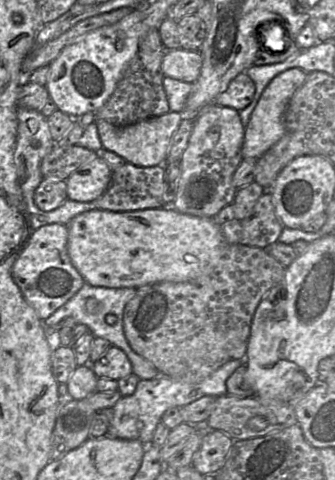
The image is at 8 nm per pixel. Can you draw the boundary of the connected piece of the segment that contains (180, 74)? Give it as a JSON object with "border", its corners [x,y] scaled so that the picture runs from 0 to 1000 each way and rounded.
{"border":[[[516,102],[490,108],[481,140],[490,158],[579,173],[597,156],[603,129],[594,106]]]}

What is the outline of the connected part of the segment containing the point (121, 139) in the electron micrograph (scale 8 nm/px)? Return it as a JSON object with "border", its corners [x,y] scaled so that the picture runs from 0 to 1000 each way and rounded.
{"border":[[[504,231],[481,242],[382,263],[346,263],[301,248],[290,248],[284,258],[307,310],[340,317],[397,344],[454,348],[493,340],[513,288],[540,250],[543,238]]]}

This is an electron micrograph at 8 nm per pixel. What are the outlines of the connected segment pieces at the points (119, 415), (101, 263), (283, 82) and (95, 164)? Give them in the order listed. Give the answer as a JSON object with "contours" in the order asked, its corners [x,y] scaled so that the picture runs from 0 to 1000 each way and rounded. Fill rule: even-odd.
{"contours":[[[[731,744],[687,748],[594,798],[555,798],[496,783],[415,792],[397,821],[361,825],[334,846],[334,871],[316,906],[331,913],[415,917],[427,925],[445,927],[463,892],[496,854],[510,848],[552,846],[615,823],[657,827],[678,821],[675,794],[722,758],[731,758]]],[[[513,429],[484,431],[484,433],[448,433],[448,435],[406,438],[406,440],[367,440],[367,442],[275,435],[227,448],[200,467],[200,473],[203,473],[200,521],[209,542],[221,552],[221,556],[248,577],[251,585],[266,594],[325,598],[325,600],[364,600],[364,598],[412,600],[439,592],[487,588],[487,585],[555,588],[588,581],[591,577],[603,573],[621,573],[627,565],[636,565],[639,556],[648,552],[654,540],[654,519],[663,515],[663,510],[690,510],[666,500],[657,481],[657,469],[651,469],[639,460],[636,452],[603,452],[603,450],[549,446],[531,442]]],[[[869,142],[818,160],[794,179],[728,269],[728,292],[719,308],[725,331],[773,331],[845,285],[851,277],[848,240],[860,215],[913,163],[916,152],[910,148],[896,142]]],[[[301,329],[245,342],[197,373],[200,413],[233,421],[275,421],[325,390],[334,354]]]]}

